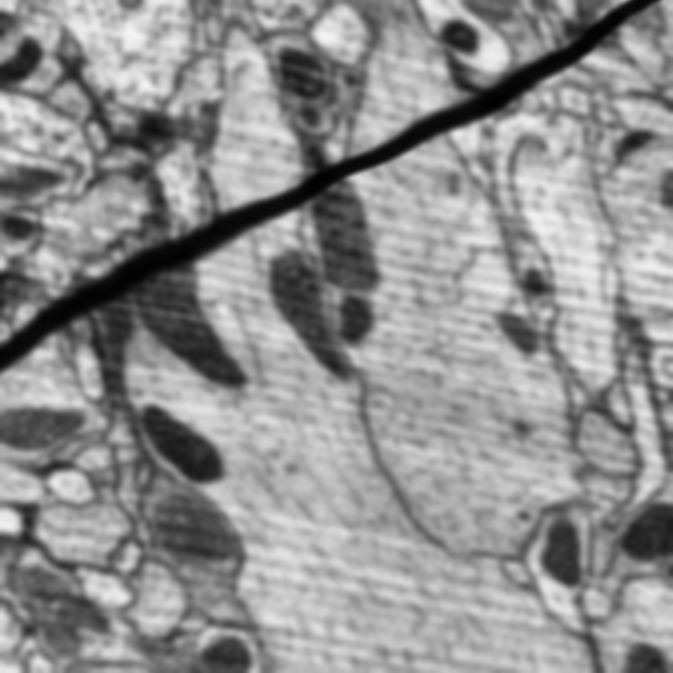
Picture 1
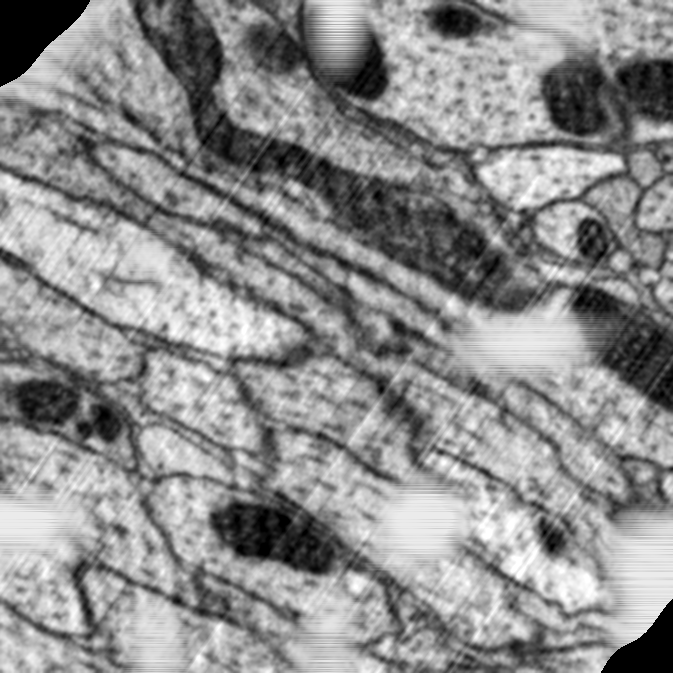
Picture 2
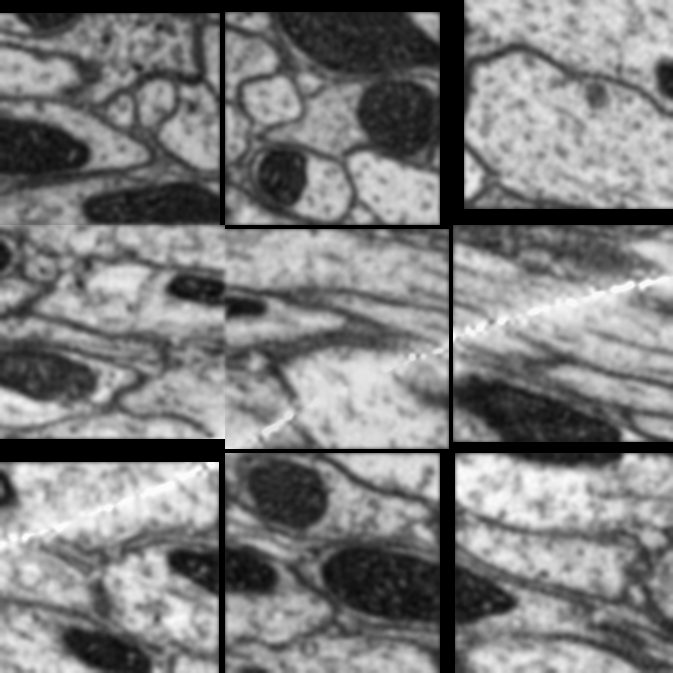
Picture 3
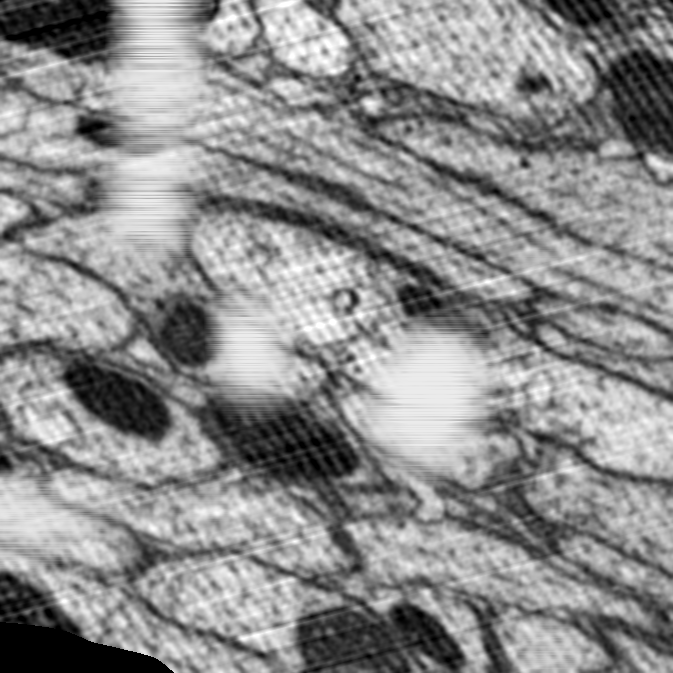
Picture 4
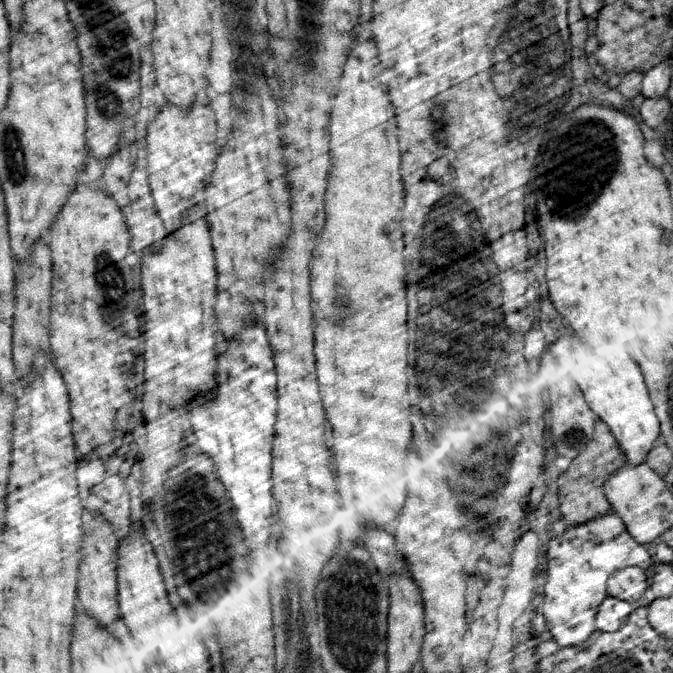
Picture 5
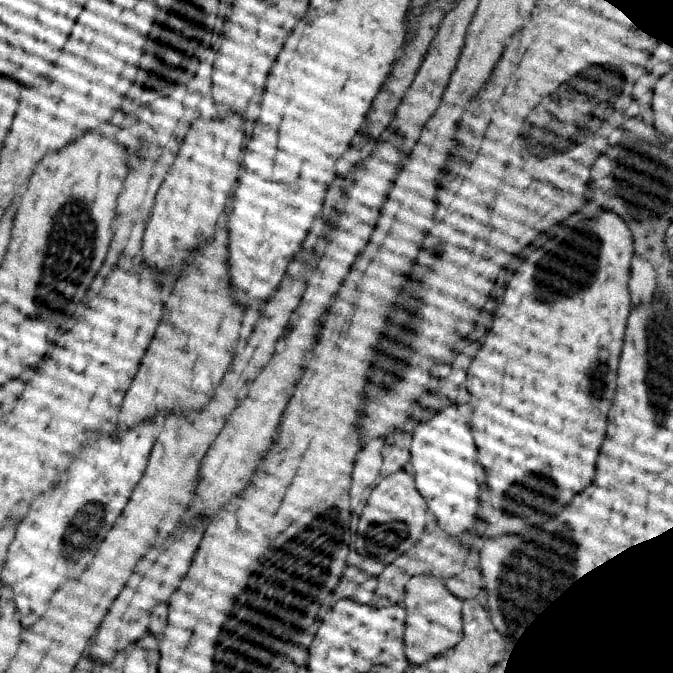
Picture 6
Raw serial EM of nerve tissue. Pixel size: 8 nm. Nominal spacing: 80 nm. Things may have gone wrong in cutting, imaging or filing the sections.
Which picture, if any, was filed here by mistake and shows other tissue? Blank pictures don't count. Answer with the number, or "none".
1

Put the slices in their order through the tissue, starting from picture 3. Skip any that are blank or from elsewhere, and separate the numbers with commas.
3, 4, 6, 2, 5

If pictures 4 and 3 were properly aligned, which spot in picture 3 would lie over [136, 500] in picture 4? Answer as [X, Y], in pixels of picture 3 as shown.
[278, 672]

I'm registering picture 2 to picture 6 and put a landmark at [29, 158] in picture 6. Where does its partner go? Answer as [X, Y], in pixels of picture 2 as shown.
[188, 571]

